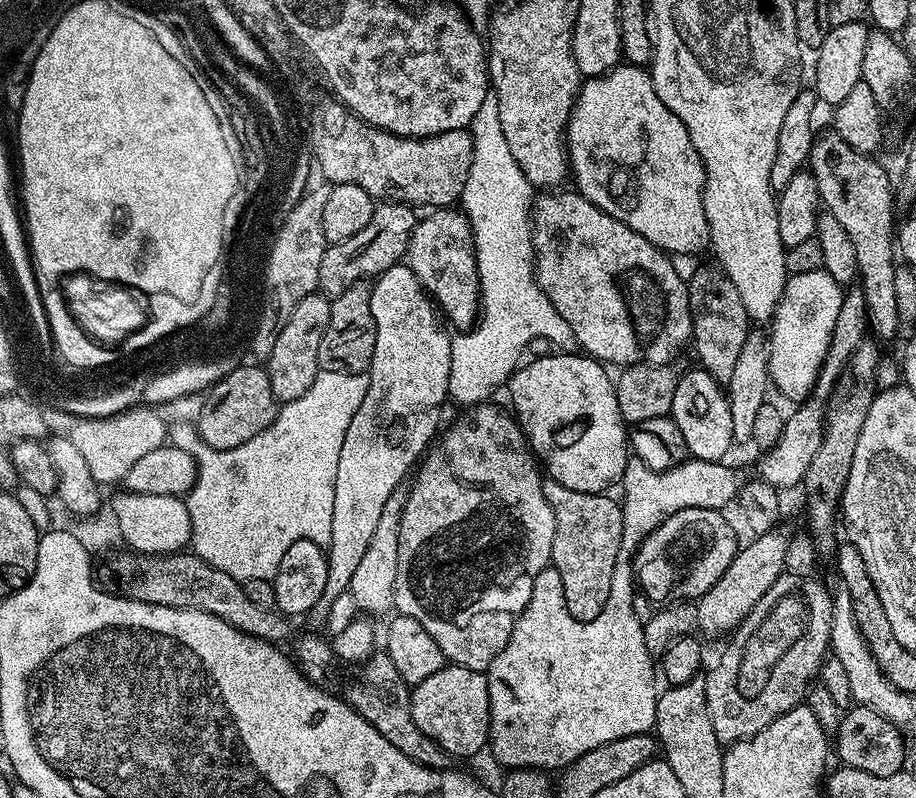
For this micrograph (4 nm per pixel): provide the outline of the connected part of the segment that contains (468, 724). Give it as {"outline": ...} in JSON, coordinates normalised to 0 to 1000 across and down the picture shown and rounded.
{"outline":[[[490,831],[478,845],[469,845],[465,855],[453,858],[450,868],[450,898],[461,915],[490,949],[520,947],[534,931],[535,870],[533,850],[527,842]]]}

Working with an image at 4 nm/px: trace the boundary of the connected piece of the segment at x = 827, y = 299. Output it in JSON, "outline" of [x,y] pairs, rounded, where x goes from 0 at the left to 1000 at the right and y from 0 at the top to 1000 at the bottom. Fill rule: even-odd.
{"outline":[[[894,340],[884,343],[861,345],[856,355],[854,373],[847,381],[843,392],[841,410],[841,471],[845,486],[860,501],[873,504],[883,495],[884,487],[895,466],[897,454],[904,442],[906,419],[910,414],[910,404],[915,400],[915,388],[921,377],[919,358],[904,341]],[[868,456],[882,456],[878,461],[878,471],[869,471],[864,476],[856,471],[855,461],[865,461]]]}

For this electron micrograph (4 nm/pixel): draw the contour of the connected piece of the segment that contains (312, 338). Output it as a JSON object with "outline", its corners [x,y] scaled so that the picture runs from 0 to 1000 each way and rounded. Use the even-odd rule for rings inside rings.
{"outline":[[[348,365],[340,366],[321,388],[314,392],[312,404],[306,411],[303,424],[297,435],[297,442],[290,449],[290,461],[295,474],[295,484],[299,489],[302,503],[313,504],[330,499],[334,489],[343,479],[347,459],[347,434],[352,429],[352,419],[358,412],[362,376]]]}

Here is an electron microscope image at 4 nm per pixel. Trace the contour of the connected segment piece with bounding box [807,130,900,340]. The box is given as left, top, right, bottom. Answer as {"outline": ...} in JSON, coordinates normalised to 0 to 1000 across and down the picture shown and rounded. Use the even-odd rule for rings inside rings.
{"outline":[[[904,163],[904,167],[902,167],[901,170],[892,169],[890,174],[888,174],[886,190],[885,193],[882,194],[881,209],[884,212],[886,221],[891,224],[891,237],[893,238],[893,243],[895,244],[896,257],[898,257],[898,259],[906,269],[908,269],[910,273],[915,273],[915,278],[919,278],[919,288],[924,288],[924,293],[928,293],[928,303],[932,303],[932,318],[934,320],[934,345],[937,347],[937,360],[939,360],[939,362],[941,363],[941,368],[943,370],[943,382],[944,385],[948,386],[948,395],[945,400],[947,405],[950,407],[951,415],[953,411],[953,414],[956,415],[957,419],[961,420],[963,425],[969,426],[973,424],[974,420],[976,422],[979,420],[980,412],[983,410],[983,400],[980,398],[980,383],[978,382],[978,375],[976,373],[976,343],[978,342],[980,331],[979,327],[978,328],[974,327],[974,316],[976,321],[976,281],[974,286],[974,231],[972,227],[969,227],[969,221],[967,217],[965,217],[964,208],[961,207],[959,202],[952,199],[956,199],[956,198],[951,198],[949,194],[945,194],[942,190],[933,190],[931,185],[929,185],[928,183],[924,183],[924,178],[919,178],[919,173],[916,170],[916,168],[914,168],[913,164]]]}

